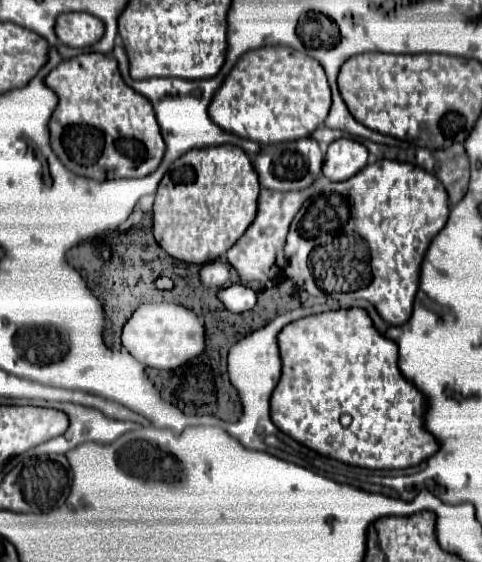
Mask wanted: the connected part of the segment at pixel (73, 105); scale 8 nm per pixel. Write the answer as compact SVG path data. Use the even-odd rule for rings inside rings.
M98 52L78 54L70 60L60 62L56 70L46 76L46 84L56 92L60 100L50 118L50 142L56 156L68 166L68 170L94 180L110 180L148 176L160 166L166 144L162 140L152 104L148 98L126 86L114 56Z

